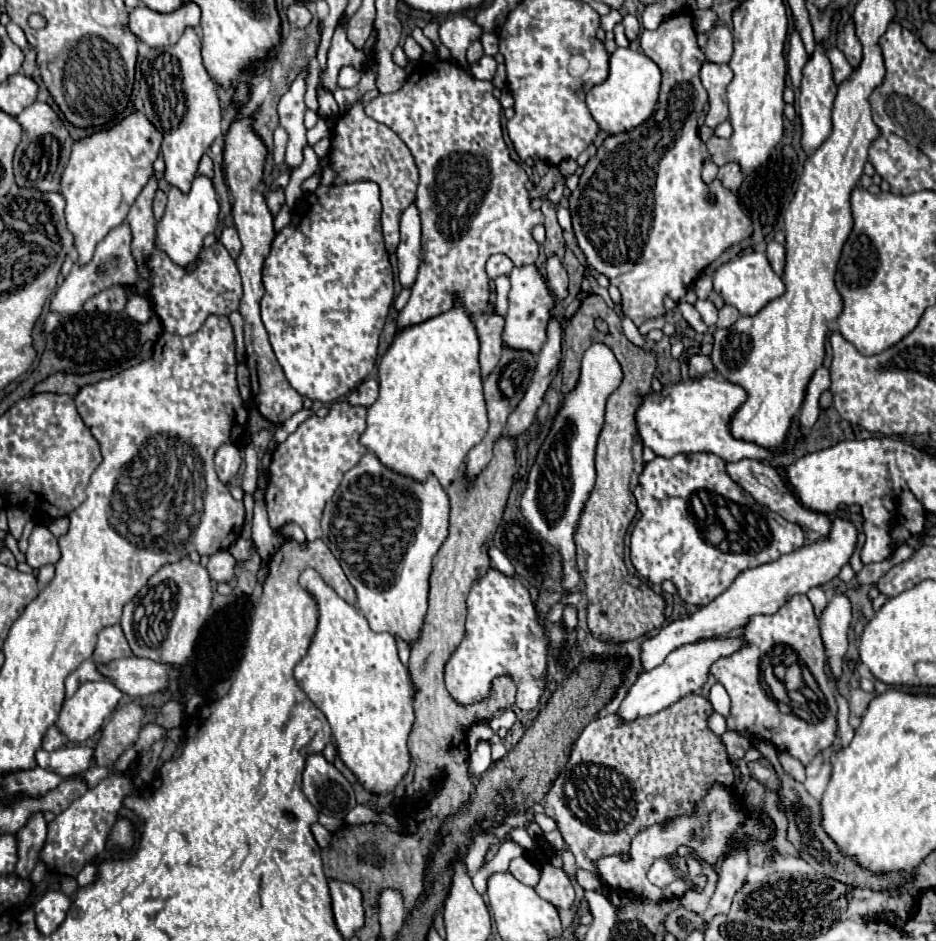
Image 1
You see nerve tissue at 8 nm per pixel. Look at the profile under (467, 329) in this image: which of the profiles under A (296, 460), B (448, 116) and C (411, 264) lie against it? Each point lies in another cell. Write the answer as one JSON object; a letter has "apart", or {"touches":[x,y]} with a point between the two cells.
{"A":{"touches":[364,431]},"B":{"touches":[442,311]},"C":"apart"}

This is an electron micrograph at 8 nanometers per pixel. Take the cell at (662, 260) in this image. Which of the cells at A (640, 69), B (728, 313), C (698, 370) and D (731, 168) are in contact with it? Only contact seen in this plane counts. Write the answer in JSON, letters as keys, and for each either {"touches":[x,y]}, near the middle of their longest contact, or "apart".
{"A":{"touches":[658,93]},"B":"apart","C":"apart","D":{"touches":[725,186]}}

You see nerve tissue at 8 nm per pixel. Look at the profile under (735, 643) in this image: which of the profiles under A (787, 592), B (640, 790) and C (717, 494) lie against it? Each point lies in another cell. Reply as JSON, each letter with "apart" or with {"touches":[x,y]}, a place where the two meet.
{"A":{"touches":[675,649]},"B":{"touches":[656,711]},"C":"apart"}

